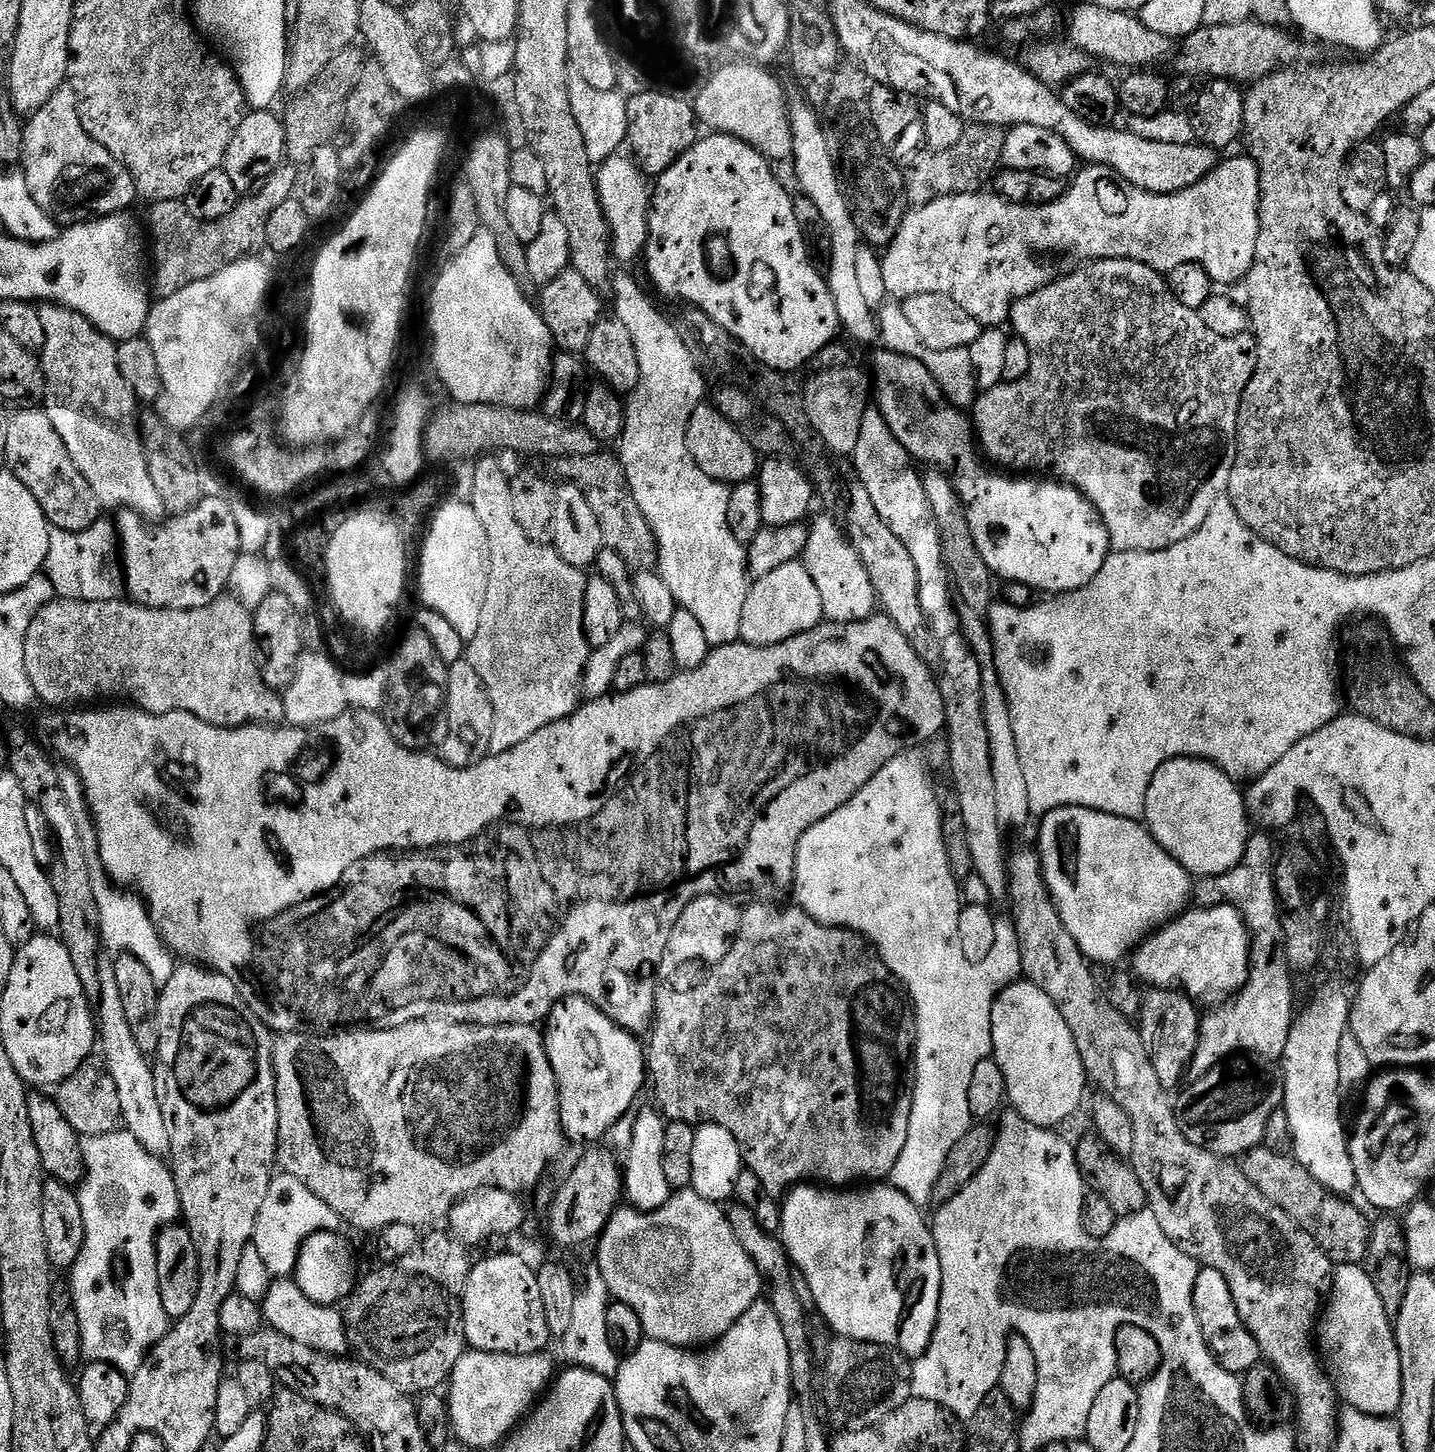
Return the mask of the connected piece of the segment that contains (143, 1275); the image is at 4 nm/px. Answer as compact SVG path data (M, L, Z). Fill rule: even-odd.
M117 1130L105 1136L86 1136L84 1146L84 1182L79 1185L78 1195L82 1206L82 1222L86 1226L86 1238L78 1262L71 1268L70 1287L74 1306L78 1310L78 1326L82 1326L82 1350L89 1361L112 1364L131 1378L146 1363L146 1354L168 1335L170 1321L166 1310L162 1310L162 1294L158 1294L158 1258L156 1238L161 1228L177 1223L181 1219L180 1195L171 1167L161 1157L150 1154L126 1130ZM116 1248L128 1248L132 1260L128 1263L132 1280L126 1286L112 1288L112 1272L108 1272L108 1260Z

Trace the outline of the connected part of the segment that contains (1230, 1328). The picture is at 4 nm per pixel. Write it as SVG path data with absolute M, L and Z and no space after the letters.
M1201 1267L1198 1278L1194 1282L1192 1305L1198 1314L1198 1326L1202 1326L1202 1338L1206 1338L1212 1357L1223 1368L1243 1374L1261 1363L1258 1342L1254 1342L1254 1334L1250 1334L1242 1318L1238 1318L1238 1306L1234 1306L1234 1294L1230 1294L1230 1286L1226 1286L1226 1278L1222 1278L1218 1270Z

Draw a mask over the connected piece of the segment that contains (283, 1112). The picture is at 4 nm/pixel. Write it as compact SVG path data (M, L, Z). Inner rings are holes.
M433 1018L433 1019L430 1019L430 1020L415 1020L415 1021L414 1021L414 1022L406 1022L406 1026L398 1026L398 1027L397 1027L397 1028L387 1028L387 1029L386 1029L386 1030L378 1030L378 1029L377 1029L377 1028L373 1028L373 1029L371 1029L371 1030L350 1030L350 1031L347 1031L347 1032L340 1032L340 1033L337 1033L337 1034L307 1034L307 1033L289 1033L289 1034L284 1034L284 1035L281 1035L281 1036L280 1036L280 1037L279 1037L279 1039L277 1039L277 1040L276 1040L276 1041L275 1041L275 1044L274 1044L274 1047L273 1047L273 1050L272 1050L272 1053L273 1053L273 1054L274 1054L274 1074L275 1074L275 1075L276 1075L276 1093L277 1093L277 1094L278 1094L278 1146L277 1146L277 1147L276 1147L276 1159L277 1159L277 1161L278 1161L278 1164L279 1164L279 1167L280 1167L280 1168L281 1168L281 1169L283 1169L283 1171L284 1171L284 1172L285 1172L285 1173L287 1173L287 1175L290 1175L290 1176L292 1176L292 1177L294 1177L294 1178L296 1178L296 1179L297 1179L297 1180L299 1180L299 1181L300 1181L300 1182L302 1182L302 1184L303 1184L303 1185L304 1185L304 1186L306 1186L306 1187L307 1187L307 1189L308 1189L308 1190L310 1190L310 1192L311 1192L311 1193L314 1193L314 1195L315 1195L315 1196L316 1196L316 1197L318 1197L318 1198L320 1198L320 1199L322 1199L322 1202L326 1202L326 1203L327 1203L327 1204L328 1204L328 1205L329 1205L329 1206L330 1206L330 1208L331 1208L331 1209L332 1209L332 1210L334 1210L334 1212L335 1212L335 1213L336 1213L336 1214L338 1214L338 1215L339 1215L339 1216L340 1216L340 1218L341 1218L341 1221L342 1221L342 1222L343 1222L343 1223L344 1223L344 1224L345 1224L345 1225L348 1225L348 1224L350 1224L350 1225L351 1225L351 1226L352 1226L352 1227L354 1227L354 1228L361 1228L361 1230L362 1230L362 1231L364 1231L364 1232L372 1232L372 1233L371 1233L371 1234L376 1234L376 1233L379 1233L379 1231L380 1231L380 1229L381 1229L381 1228L386 1228L386 1227L388 1227L388 1226L394 1226L394 1225L395 1225L395 1224L397 1224L397 1225L398 1225L398 1226L414 1226L414 1227L415 1227L415 1228L416 1228L416 1229L417 1229L417 1230L424 1230L424 1229L427 1229L427 1228L428 1228L428 1227L429 1227L429 1226L436 1226L436 1225L439 1225L439 1224L436 1224L436 1223L438 1223L438 1222L439 1222L439 1220L440 1220L440 1223L441 1223L441 1221L443 1221L443 1220L444 1220L444 1219L445 1219L445 1217L447 1217L447 1215L448 1215L448 1213L449 1213L449 1212L451 1212L451 1211L452 1211L452 1207L453 1207L453 1206L454 1206L454 1205L456 1205L456 1204L457 1204L457 1203L459 1203L459 1201L460 1201L460 1200L463 1200L463 1199L464 1199L464 1197L466 1197L466 1196L468 1196L468 1195L470 1195L470 1194L471 1194L471 1193L472 1193L472 1192L482 1192L482 1191L484 1191L484 1189L485 1189L485 1188L501 1188L501 1189L502 1189L502 1190L506 1190L506 1191L507 1191L507 1192L515 1192L515 1193L517 1193L517 1194L525 1194L525 1193L524 1193L524 1192L528 1192L528 1191L530 1191L530 1190L531 1190L531 1188L532 1188L532 1187L534 1187L534 1186L535 1186L535 1184L536 1184L536 1183L538 1183L538 1182L539 1182L539 1180L540 1180L540 1179L542 1179L542 1178L543 1178L543 1176L544 1176L544 1171L546 1171L546 1170L547 1170L547 1168L548 1168L548 1167L550 1167L550 1166L551 1166L551 1164L552 1164L552 1163L554 1163L554 1162L555 1162L555 1160L556 1160L556 1159L558 1159L558 1158L559 1158L559 1156L560 1156L560 1155L562 1155L562 1154L563 1154L563 1152L564 1152L564 1144L565 1144L565 1145L566 1145L566 1137L565 1137L565 1135L564 1135L564 1119L562 1119L562 1118L561 1118L561 1116L560 1116L560 1087L559 1087L559 1086L558 1086L558 1078L557 1078L557 1077L556 1077L556 1075L555 1075L555 1074L554 1074L554 1070L553 1070L553 1069L552 1069L552 1067L551 1067L551 1066L550 1066L550 1058L549 1058L549 1057L548 1057L548 1055L547 1055L547 1054L546 1054L546 1046L545 1046L545 1045L544 1045L544 1037L543 1037L543 1035L542 1035L542 1032L541 1032L541 1029L540 1029L540 1028L539 1028L539 1027L536 1027L536 1026L533 1026L533 1025L530 1025L530 1024L460 1024L460 1023L458 1023L458 1021L456 1021L456 1020L437 1020L437 1019L435 1019L435 1018Z

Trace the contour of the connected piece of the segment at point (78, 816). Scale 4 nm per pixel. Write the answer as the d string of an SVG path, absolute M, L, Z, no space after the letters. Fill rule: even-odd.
M71 767L60 768L60 781L62 792L70 802L70 810L74 814L74 822L78 822L78 834L82 834L82 844L86 846L86 858L90 861L90 882L94 882L94 899L98 902L98 918L102 921L102 944L115 954L127 954L138 958L154 974L157 984L170 982L174 970L178 966L173 953L169 952L168 945L160 938L152 923L148 909L139 895L128 890L121 890L108 879L100 861L100 847L96 841L96 826L88 811L88 802L84 799L84 786L80 782L80 775ZM173 960L173 961L172 961Z

